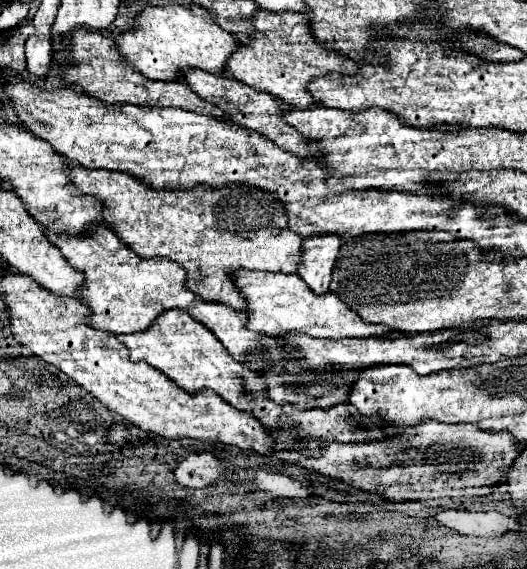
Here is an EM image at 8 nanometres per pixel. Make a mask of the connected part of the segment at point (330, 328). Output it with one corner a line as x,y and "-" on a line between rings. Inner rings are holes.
237,269
231,273
235,287
241,291
247,303
247,329
265,333
265,335
279,335
287,331
301,331
311,337
323,339
345,339
345,337
381,337
389,331
379,325
363,323
351,309
345,307
337,299
337,295
325,293
323,297
315,295
299,275
291,273
263,273
263,271
247,271

